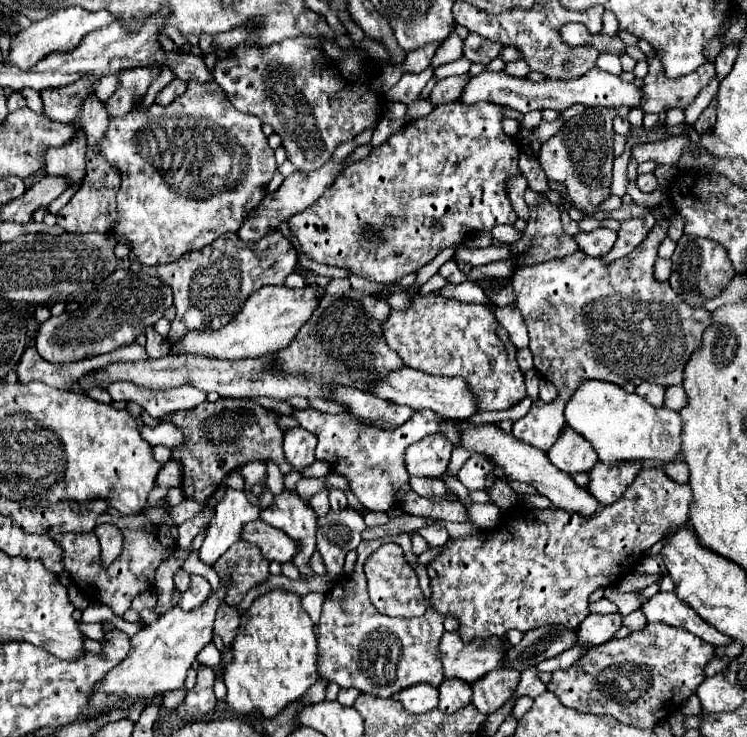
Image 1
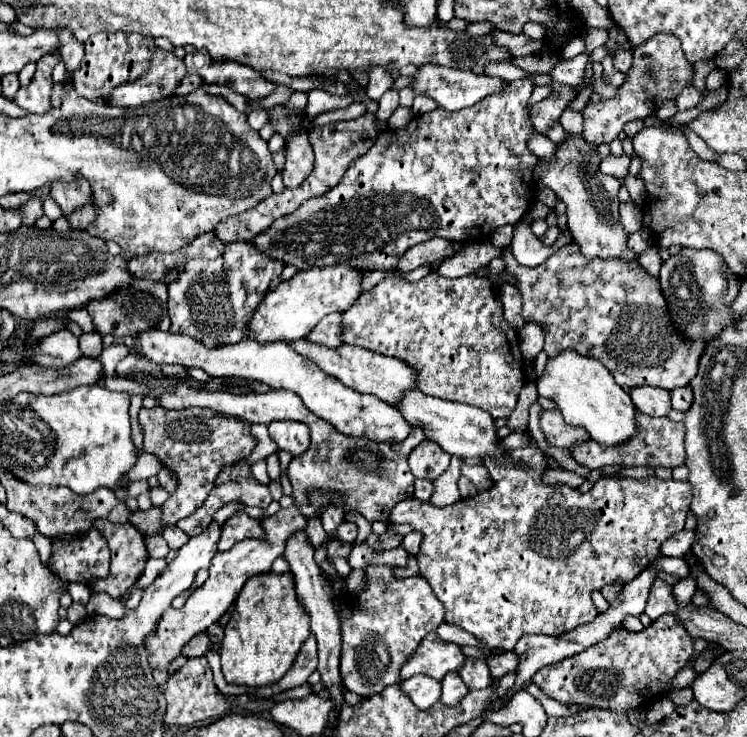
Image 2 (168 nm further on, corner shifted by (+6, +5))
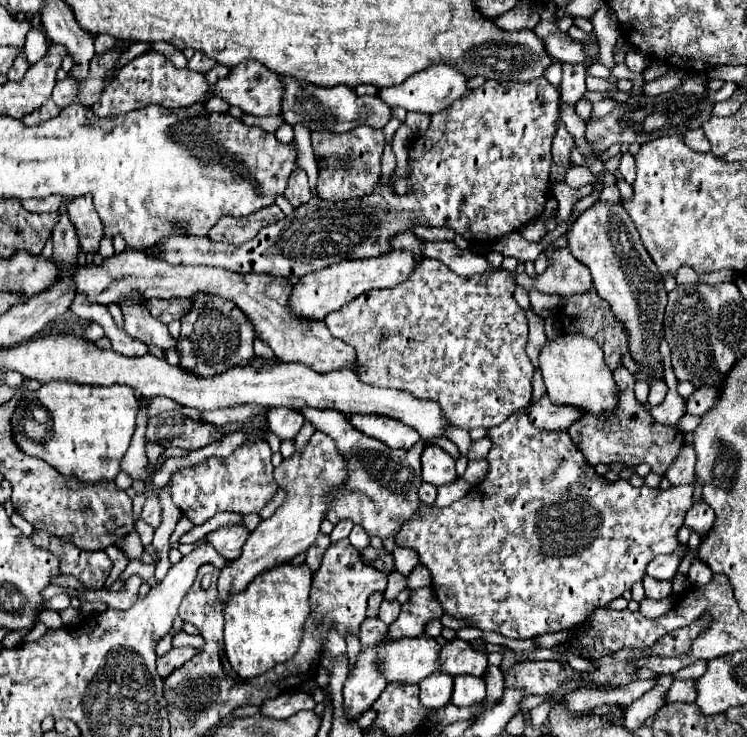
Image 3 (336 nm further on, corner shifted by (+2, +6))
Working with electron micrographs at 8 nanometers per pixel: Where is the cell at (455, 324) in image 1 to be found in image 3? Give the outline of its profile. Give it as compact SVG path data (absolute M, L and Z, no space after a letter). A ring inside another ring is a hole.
M423 259L413 275L391 289L371 289L339 311L325 317L329 331L355 347L357 377L375 387L407 391L419 399L429 399L443 407L447 423L465 431L495 427L511 413L531 403L531 377L535 367L525 355L527 317L513 299L515 275L491 271L475 277L459 277L437 259Z

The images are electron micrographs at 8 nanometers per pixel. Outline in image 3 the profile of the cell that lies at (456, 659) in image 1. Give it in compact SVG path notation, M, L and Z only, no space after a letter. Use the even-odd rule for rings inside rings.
M427 635L389 641L389 643L381 645L377 665L379 665L383 677L387 677L389 683L419 683L427 675L439 671L439 663L437 663L439 649L441 649L441 645L433 637L427 637Z

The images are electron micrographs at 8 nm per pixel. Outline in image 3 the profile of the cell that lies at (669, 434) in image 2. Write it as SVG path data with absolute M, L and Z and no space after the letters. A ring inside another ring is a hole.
M619 367L613 371L613 379L619 389L619 409L615 409L615 417L595 417L595 413L583 413L575 425L571 425L569 435L573 443L581 449L589 465L599 463L625 463L625 465L639 465L647 463L653 473L663 475L673 459L679 455L681 447L685 445L685 437L679 429L659 425L651 413L635 399L633 385L635 377L625 369Z

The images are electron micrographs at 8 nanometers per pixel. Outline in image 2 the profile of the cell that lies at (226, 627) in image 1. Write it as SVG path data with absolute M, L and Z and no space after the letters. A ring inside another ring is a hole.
M203 632L203 634L197 634L195 638L191 638L191 642L183 648L183 654L187 654L189 658L195 658L195 656L205 656L211 650L213 650L211 636L207 632Z

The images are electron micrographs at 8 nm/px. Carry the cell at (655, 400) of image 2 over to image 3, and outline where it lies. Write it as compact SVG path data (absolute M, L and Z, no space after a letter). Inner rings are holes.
M662 327L661 330L659 352L661 353L665 367L664 381L668 386L668 392L665 401L663 401L659 407L651 407L651 415L653 415L655 421L661 423L661 425L677 427L679 419L685 415L685 401L683 401L683 399L679 397L679 393L677 393L678 381L673 371L670 347L665 339L664 327Z

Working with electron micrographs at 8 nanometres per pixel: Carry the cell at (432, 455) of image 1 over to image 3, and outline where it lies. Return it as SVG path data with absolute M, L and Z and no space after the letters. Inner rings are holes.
M427 445L423 451L423 481L435 487L453 483L457 479L455 459L437 445Z

